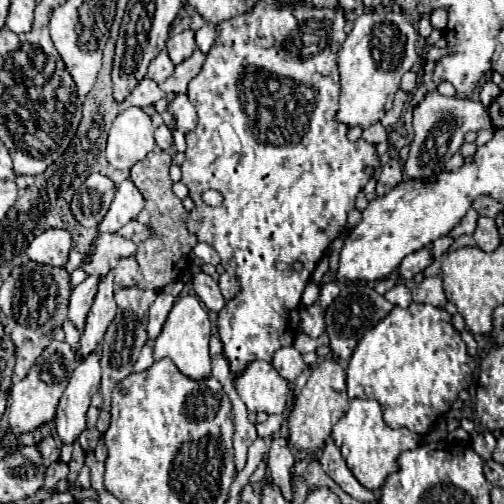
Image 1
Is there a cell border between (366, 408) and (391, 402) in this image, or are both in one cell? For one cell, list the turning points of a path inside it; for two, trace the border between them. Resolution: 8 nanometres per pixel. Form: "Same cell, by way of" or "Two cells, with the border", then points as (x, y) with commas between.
Two cells, with the border (349, 398), (376, 399), (382, 406), (386, 425), (393, 428), (406, 428), (422, 437)

